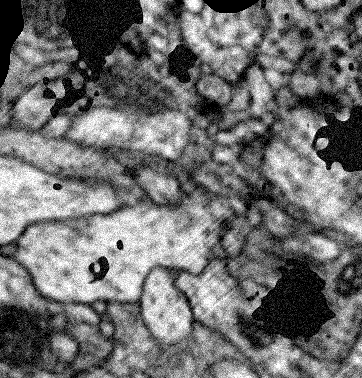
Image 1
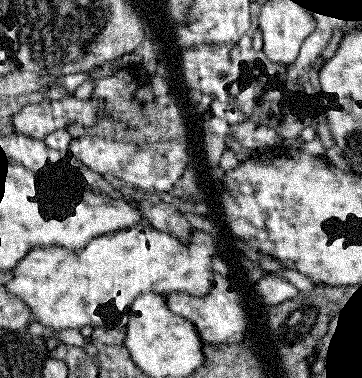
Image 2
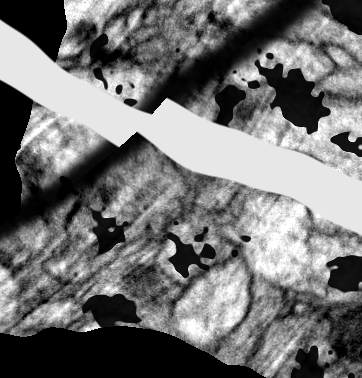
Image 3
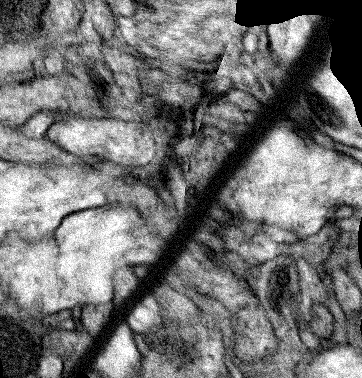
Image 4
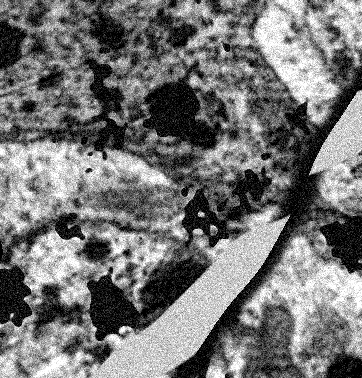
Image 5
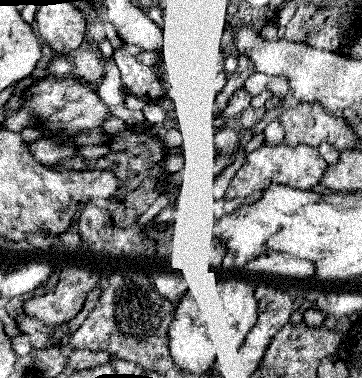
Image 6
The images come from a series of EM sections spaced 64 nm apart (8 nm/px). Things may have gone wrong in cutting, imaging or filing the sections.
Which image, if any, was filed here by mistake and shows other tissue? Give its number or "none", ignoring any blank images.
5

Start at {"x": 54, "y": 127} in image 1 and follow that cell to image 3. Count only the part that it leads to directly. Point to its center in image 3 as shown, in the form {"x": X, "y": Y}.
{"x": 344, "y": 61}

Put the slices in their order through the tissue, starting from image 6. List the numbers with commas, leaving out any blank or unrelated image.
6, 3, 4, 2, 1

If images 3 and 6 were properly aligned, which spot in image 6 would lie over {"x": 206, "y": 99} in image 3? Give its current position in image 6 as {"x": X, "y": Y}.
{"x": 170, "y": 218}

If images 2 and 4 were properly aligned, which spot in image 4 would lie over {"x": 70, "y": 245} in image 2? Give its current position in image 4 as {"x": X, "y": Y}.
{"x": 44, "y": 224}

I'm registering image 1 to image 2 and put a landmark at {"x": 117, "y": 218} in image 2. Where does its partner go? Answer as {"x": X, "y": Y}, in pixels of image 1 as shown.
{"x": 119, "y": 196}

